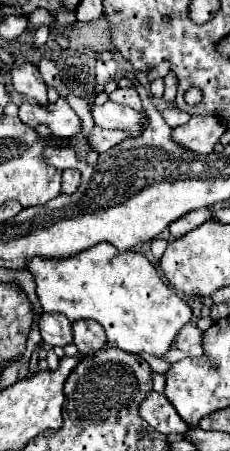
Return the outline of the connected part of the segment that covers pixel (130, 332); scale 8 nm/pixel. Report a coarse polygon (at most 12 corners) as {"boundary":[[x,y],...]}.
{"boundary":[[138,251],[34,259],[44,311],[164,357],[190,305]]}

